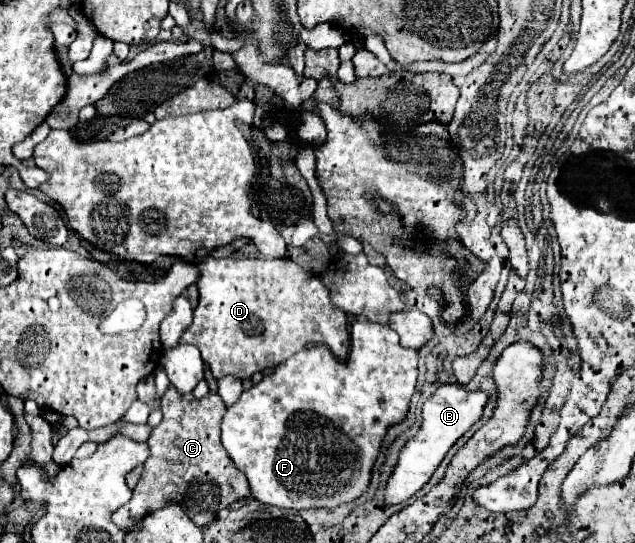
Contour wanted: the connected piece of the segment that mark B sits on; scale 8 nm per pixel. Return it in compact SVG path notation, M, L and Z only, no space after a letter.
M461 384L441 386L429 400L423 404L423 424L415 438L411 438L399 454L397 468L393 470L389 484L385 488L385 504L401 504L421 490L449 452L449 448L481 418L489 394L483 390L467 390Z

